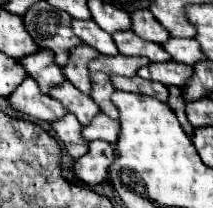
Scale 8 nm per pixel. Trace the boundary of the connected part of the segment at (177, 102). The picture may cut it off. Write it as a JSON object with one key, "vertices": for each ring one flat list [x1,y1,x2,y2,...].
{"vertices":[[168,87,168,91,170,91,168,105,170,105,170,107,172,107,172,111,176,113,176,117,178,117,180,125,182,125,182,129,192,137,194,127,192,127,192,125,188,125,188,117,186,117,186,99,184,99,182,89,180,89,180,87]]}

